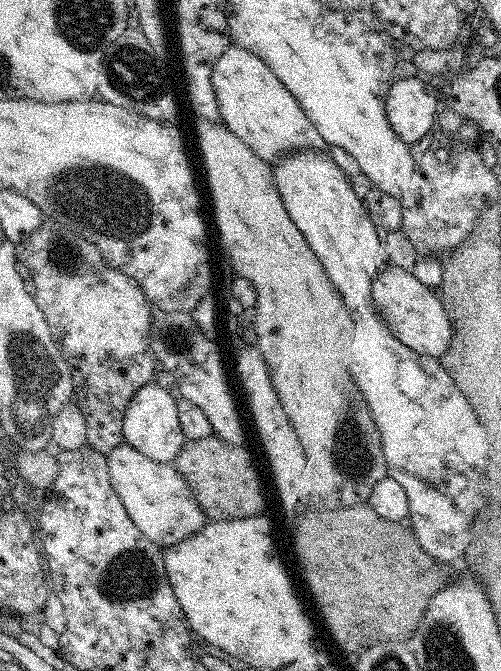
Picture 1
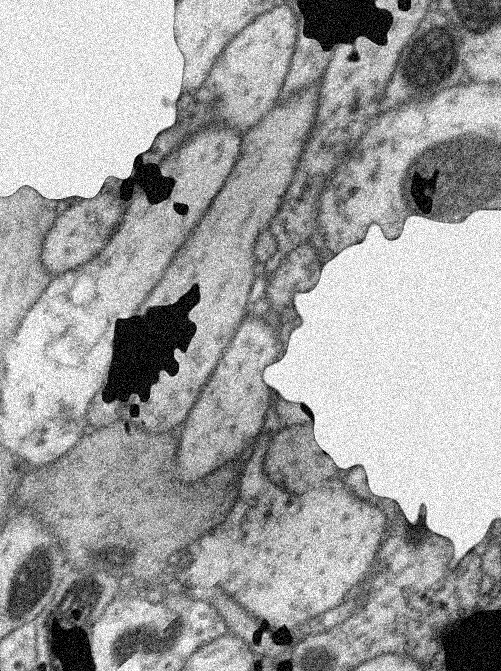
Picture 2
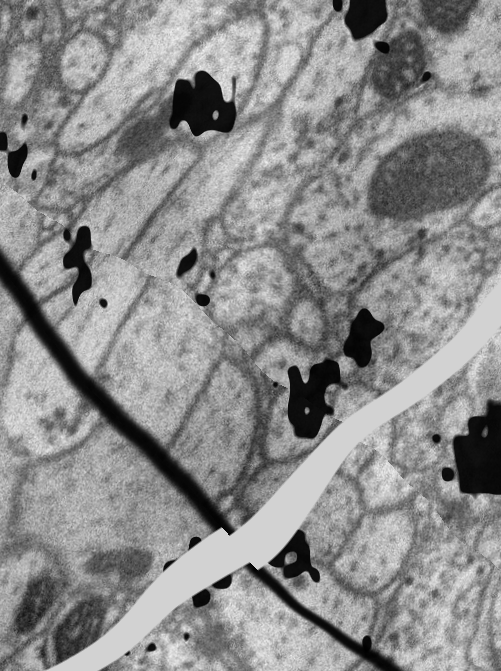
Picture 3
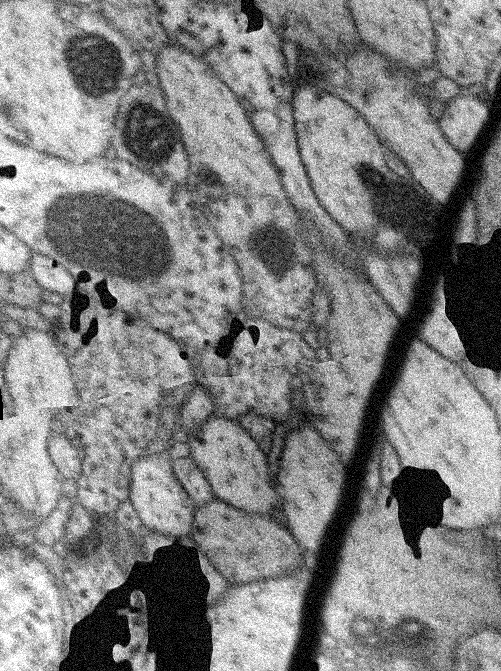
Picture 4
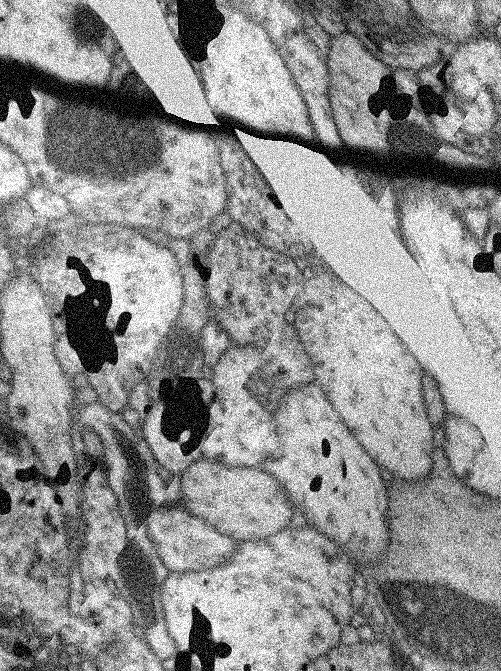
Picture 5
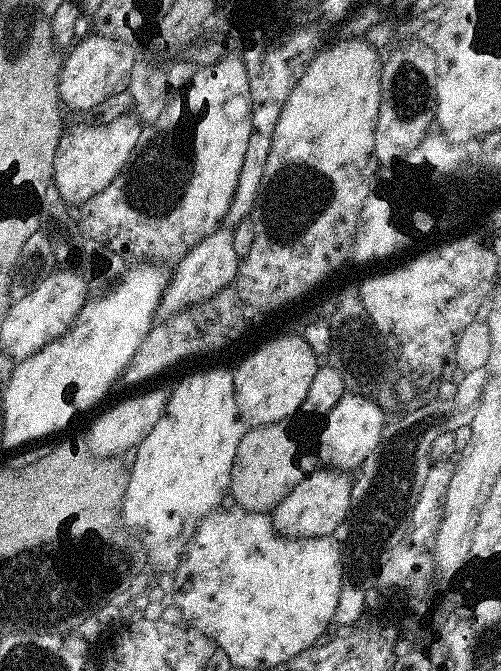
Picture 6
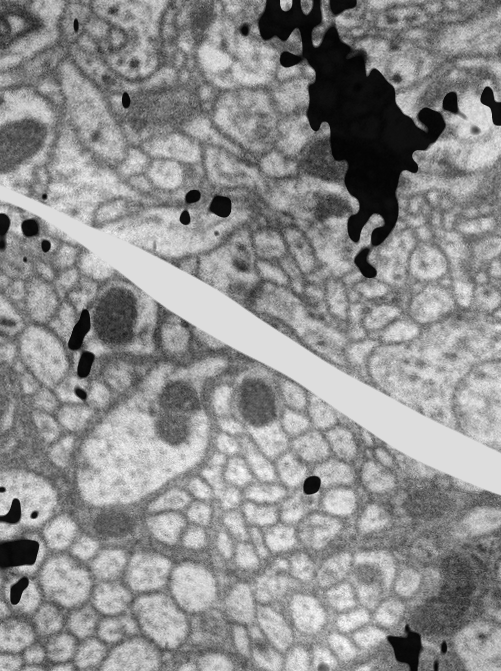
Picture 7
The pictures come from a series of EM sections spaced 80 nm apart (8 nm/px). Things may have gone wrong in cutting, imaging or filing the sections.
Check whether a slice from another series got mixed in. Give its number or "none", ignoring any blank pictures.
7

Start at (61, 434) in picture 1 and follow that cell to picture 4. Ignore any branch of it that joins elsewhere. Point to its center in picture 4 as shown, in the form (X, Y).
(61, 453)

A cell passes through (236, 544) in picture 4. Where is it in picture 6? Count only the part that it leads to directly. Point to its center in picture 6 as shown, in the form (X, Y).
(269, 462)

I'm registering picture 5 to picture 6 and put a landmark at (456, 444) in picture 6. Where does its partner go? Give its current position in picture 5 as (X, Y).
(82, 444)

